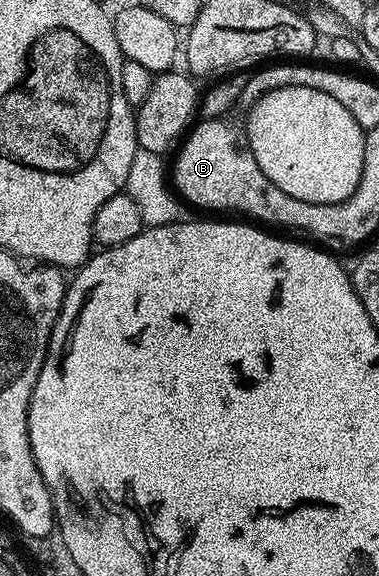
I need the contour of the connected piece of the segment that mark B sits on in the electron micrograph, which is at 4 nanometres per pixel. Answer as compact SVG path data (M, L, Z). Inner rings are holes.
M202 118L195 121L181 139L177 154L178 159L172 162L172 186L192 205L203 206L206 210L235 210L238 213L235 215L245 216L258 224L291 226L294 230L303 230L303 235L314 236L316 212L320 212L320 208L296 200L296 196L288 196L288 192L280 192L280 188L260 172L260 164L256 164L249 149L244 148L239 131L237 134L226 120Z

